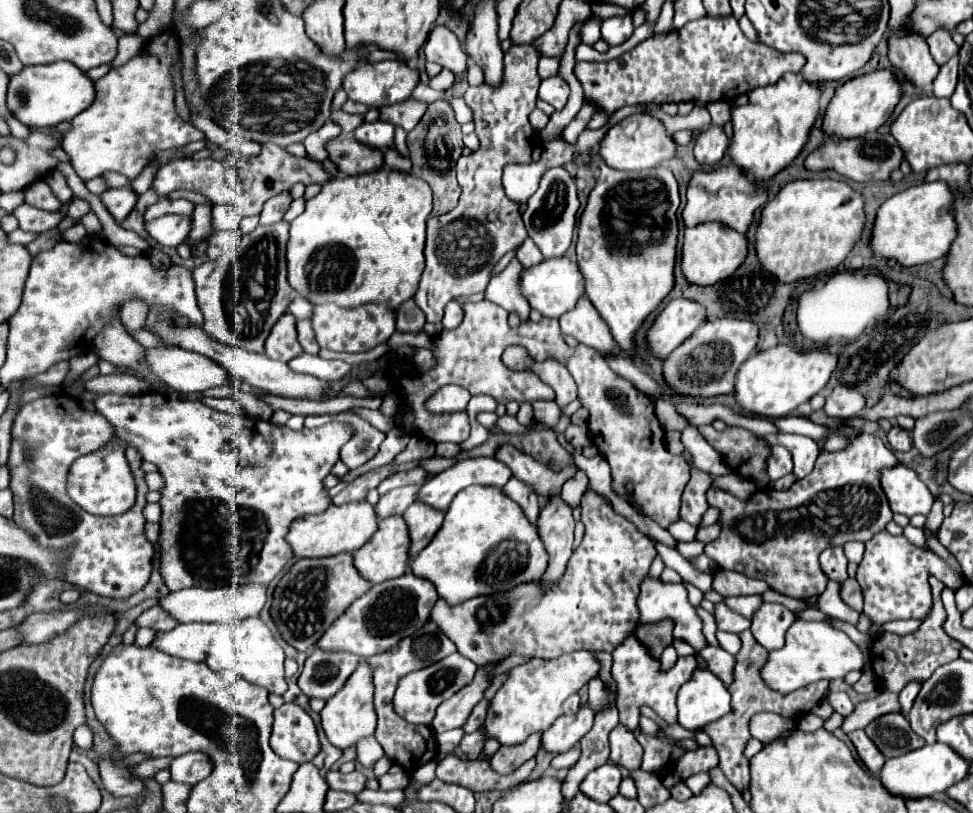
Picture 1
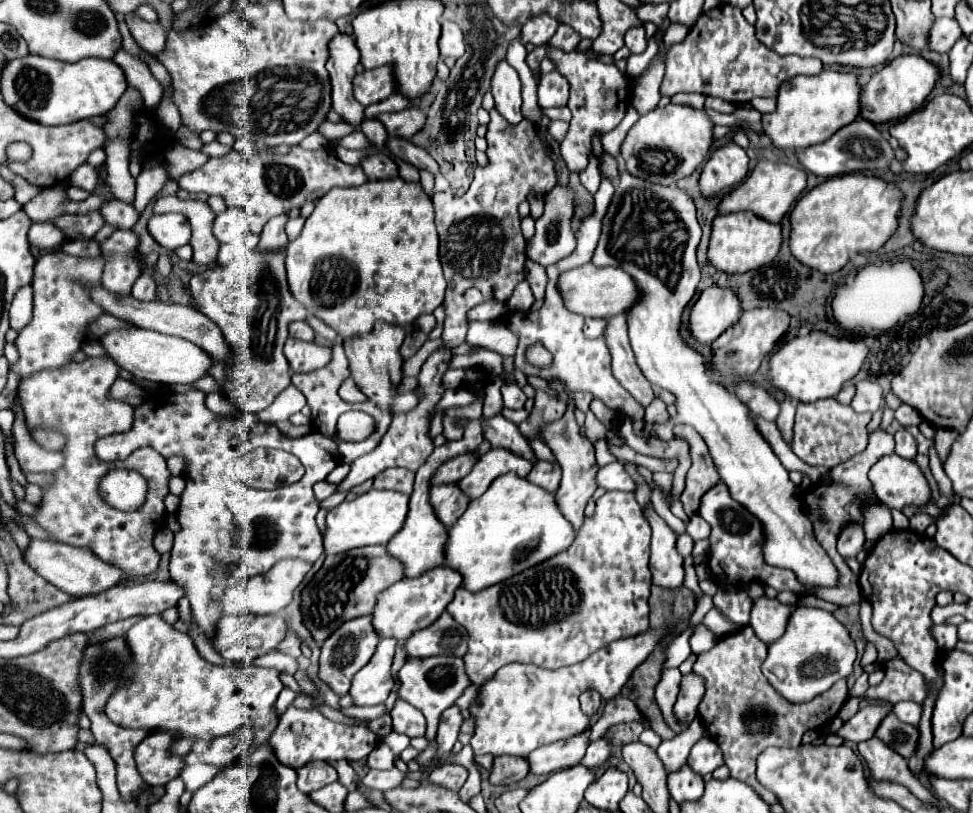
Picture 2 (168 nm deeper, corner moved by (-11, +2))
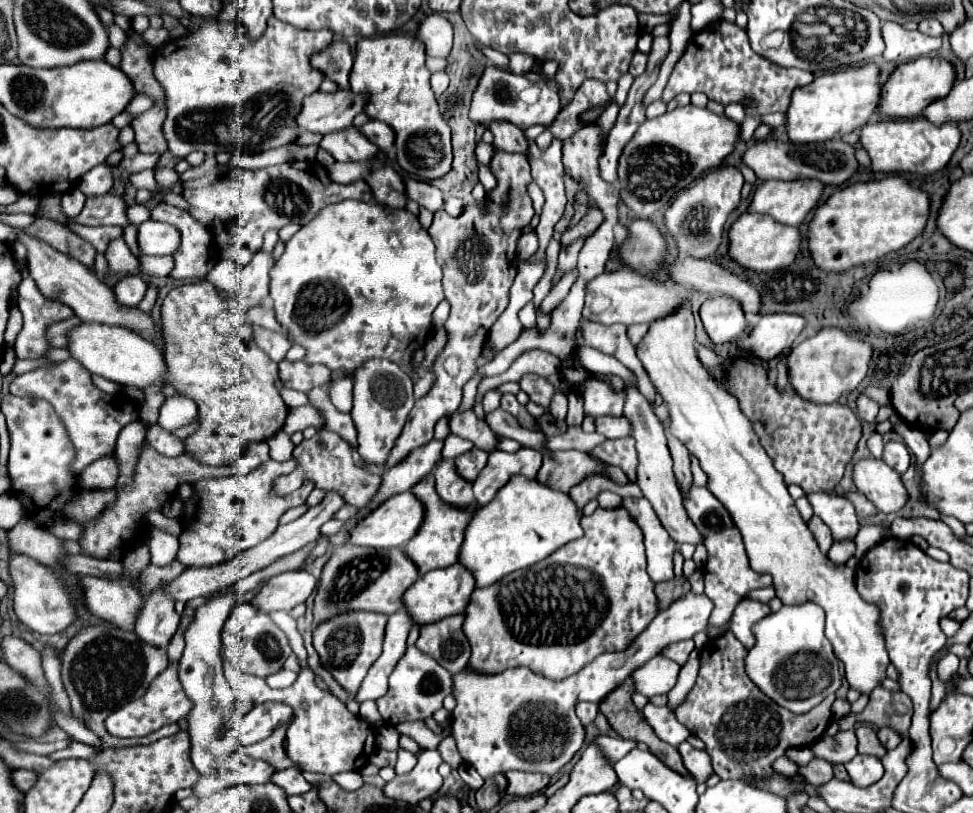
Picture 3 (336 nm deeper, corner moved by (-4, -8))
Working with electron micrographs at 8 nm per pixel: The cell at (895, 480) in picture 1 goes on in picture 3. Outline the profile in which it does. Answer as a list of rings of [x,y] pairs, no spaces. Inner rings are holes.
[[[867,458],[857,462],[853,480],[857,490],[865,494],[879,512],[899,512],[909,500],[909,492],[901,476],[897,476],[897,472],[893,472],[893,468],[889,468],[883,460]]]

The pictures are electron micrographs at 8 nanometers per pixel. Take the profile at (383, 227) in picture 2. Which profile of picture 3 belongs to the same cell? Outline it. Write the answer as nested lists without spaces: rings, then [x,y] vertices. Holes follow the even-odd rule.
[[[343,200],[341,204],[329,204],[325,206],[309,224],[301,226],[301,230],[285,244],[285,252],[281,258],[275,262],[271,270],[271,290],[269,296],[273,298],[273,308],[277,314],[277,320],[281,326],[285,326],[291,332],[291,342],[303,344],[307,348],[305,362],[309,364],[325,364],[329,370],[339,372],[345,370],[347,374],[353,374],[361,364],[365,364],[369,358],[385,358],[391,360],[399,366],[409,366],[411,356],[417,348],[425,344],[425,338],[431,330],[431,314],[437,308],[437,304],[445,298],[443,288],[441,288],[441,266],[435,260],[435,246],[427,230],[421,226],[415,214],[411,214],[405,208],[385,208],[383,204],[375,202],[357,202],[357,200]]]

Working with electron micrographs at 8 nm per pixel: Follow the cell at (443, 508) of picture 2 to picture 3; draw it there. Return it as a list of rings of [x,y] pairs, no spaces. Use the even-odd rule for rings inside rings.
[[[445,458],[441,460],[441,464],[435,468],[435,480],[437,480],[437,494],[441,494],[441,498],[447,504],[453,504],[455,508],[475,506],[471,484],[455,474],[453,460],[445,460]]]

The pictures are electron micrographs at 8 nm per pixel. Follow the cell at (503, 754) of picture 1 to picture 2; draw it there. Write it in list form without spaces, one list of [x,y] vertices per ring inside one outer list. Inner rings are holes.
[[[496,758],[490,772],[490,784],[510,786],[520,782],[528,774],[528,764],[524,758]]]

